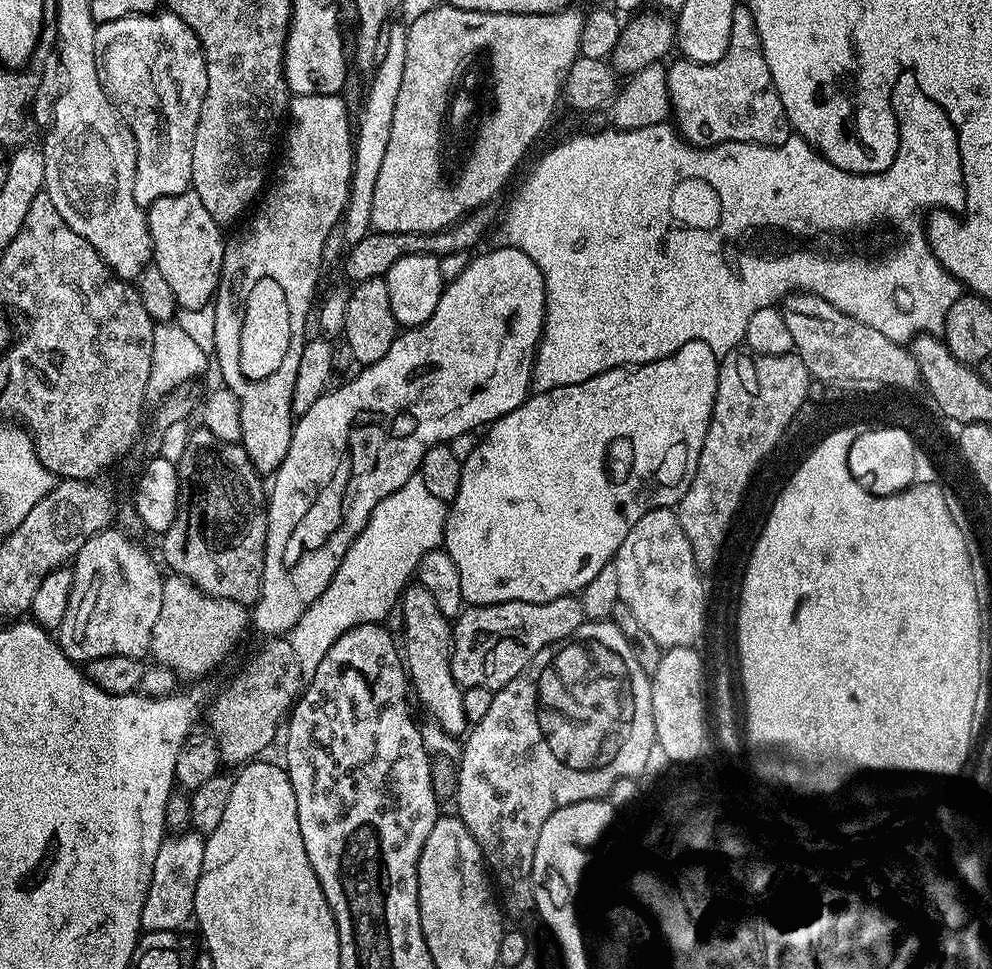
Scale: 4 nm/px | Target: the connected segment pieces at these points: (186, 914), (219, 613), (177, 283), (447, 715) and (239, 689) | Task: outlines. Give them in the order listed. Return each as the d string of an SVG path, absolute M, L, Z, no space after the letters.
M185 830L169 835L154 858L154 874L150 878L150 890L146 890L146 902L142 906L140 927L144 932L175 932L193 919L194 894L198 890L198 878L202 874L205 837L195 830Z
M175 574L169 575L164 581L162 586L162 606L158 613L158 619L154 622L154 634L152 635L152 651L150 653L151 659L157 664L166 666L170 670L174 670L177 677L183 678L184 676L188 680L192 680L195 676L204 676L211 668L216 668L224 660L224 655L231 650L236 644L236 639L243 634L244 631L249 631L250 628L250 612L245 605L234 602L233 600L227 600L226 598L214 598L210 594L203 592L198 586L194 586L184 576L178 576Z
M191 190L166 198L158 198L153 204L147 205L146 215L152 239L151 263L156 264L166 278L167 285L173 290L177 305L181 309L209 307L213 303L216 288L220 284L220 271L224 257L226 236L220 233L223 232L221 225L216 223L210 210L202 206L202 198L198 198L198 194Z
M419 582L409 583L398 601L398 613L404 623L402 636L402 659L410 677L414 696L424 703L428 716L442 730L455 738L465 735L466 721L463 712L463 691L452 676L450 663L450 620L438 610L434 603L434 594L426 590Z
M272 638L257 650L256 656L248 660L248 665L221 690L216 701L208 708L208 724L212 736L218 744L221 761L225 765L243 766L259 757L263 748L272 744L276 736L276 727L281 727L286 713L302 688L302 673L298 666L298 658L294 658L294 650L287 638Z

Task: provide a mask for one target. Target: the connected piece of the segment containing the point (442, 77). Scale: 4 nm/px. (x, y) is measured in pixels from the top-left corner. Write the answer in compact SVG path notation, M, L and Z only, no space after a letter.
M437 6L422 14L413 24L407 25L406 70L402 70L402 86L398 89L398 102L394 102L394 120L390 126L390 140L382 166L378 166L378 180L374 182L372 199L372 228L378 232L437 232L449 228L461 216L475 208L487 205L488 201L512 176L528 147L540 136L540 131L552 120L556 99L562 96L562 74L580 55L580 38L585 13L575 6L560 12L546 14L518 14L517 12L470 12L467 8Z

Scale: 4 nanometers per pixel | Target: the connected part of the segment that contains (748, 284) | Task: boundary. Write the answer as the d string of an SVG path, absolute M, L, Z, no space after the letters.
M904 71L894 82L892 99L898 102L901 109L908 108L908 116L901 115L898 120L900 150L890 167L867 174L847 172L834 166L795 134L789 135L785 144L775 146L750 144L746 140L693 146L685 142L679 131L668 122L627 130L588 132L585 136L572 136L557 148L550 149L533 166L532 173L517 190L504 216L504 225L496 232L495 241L497 245L522 250L522 254L526 254L526 258L530 258L530 262L534 262L544 275L544 329L540 331L540 342L536 345L536 361L530 366L531 391L549 392L558 386L586 382L611 368L661 360L691 340L706 342L717 357L722 357L744 344L746 326L750 326L750 318L754 318L757 310L773 307L795 291L810 292L842 310L842 314L871 326L873 330L878 330L878 334L886 334L895 341L908 342L921 334L943 333L946 314L950 314L950 306L954 306L956 299L962 295L962 285L941 266L932 252L922 216L920 220L920 211L923 208L960 210L965 207L960 147L950 118L942 106L938 106L938 102L934 102L922 86L918 86L918 78L912 72Z

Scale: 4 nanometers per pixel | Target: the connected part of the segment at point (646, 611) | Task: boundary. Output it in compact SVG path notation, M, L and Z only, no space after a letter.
M655 508L642 514L642 518L634 522L634 530L630 530L622 546L618 546L614 557L620 603L630 606L642 630L649 632L650 638L664 650L680 648L696 636L703 607L700 583L679 522L672 508Z

